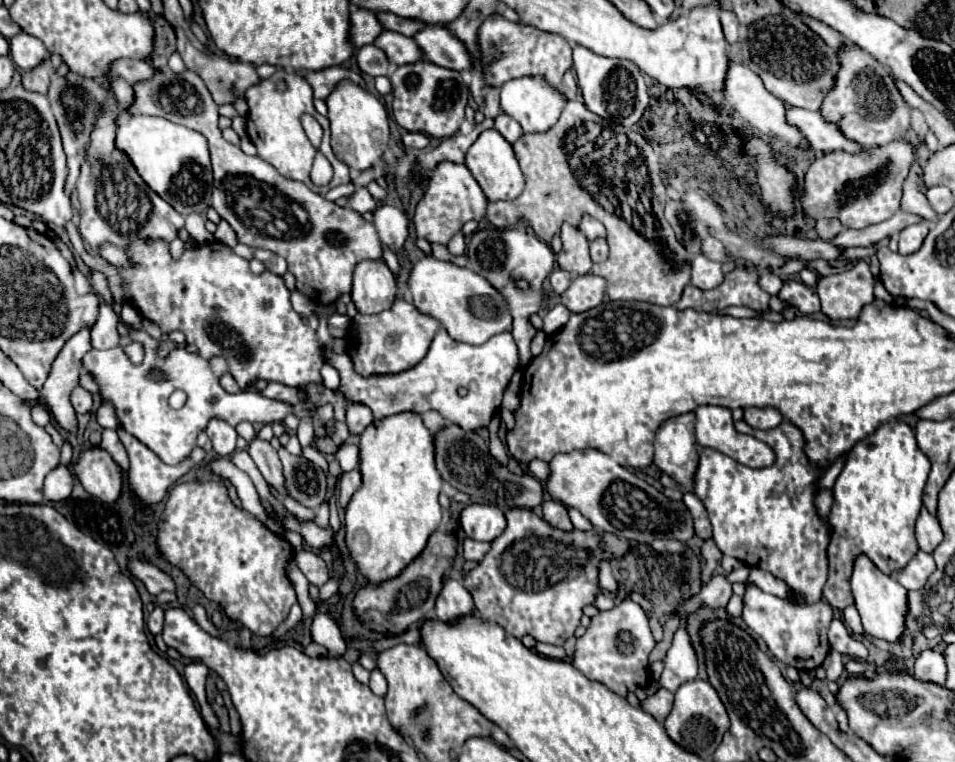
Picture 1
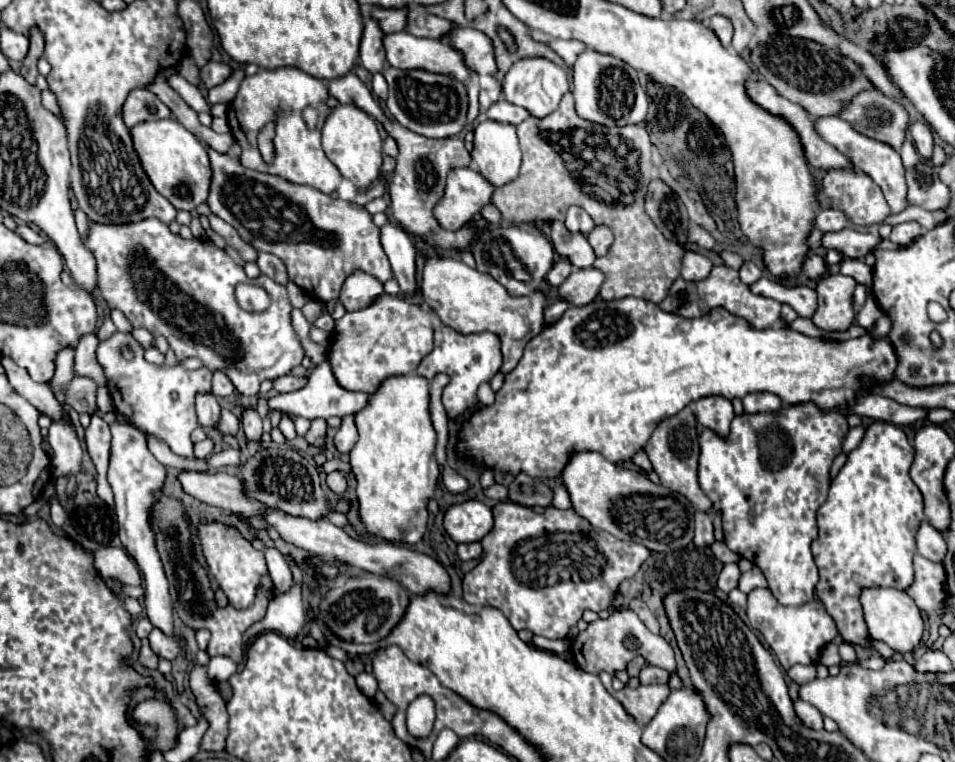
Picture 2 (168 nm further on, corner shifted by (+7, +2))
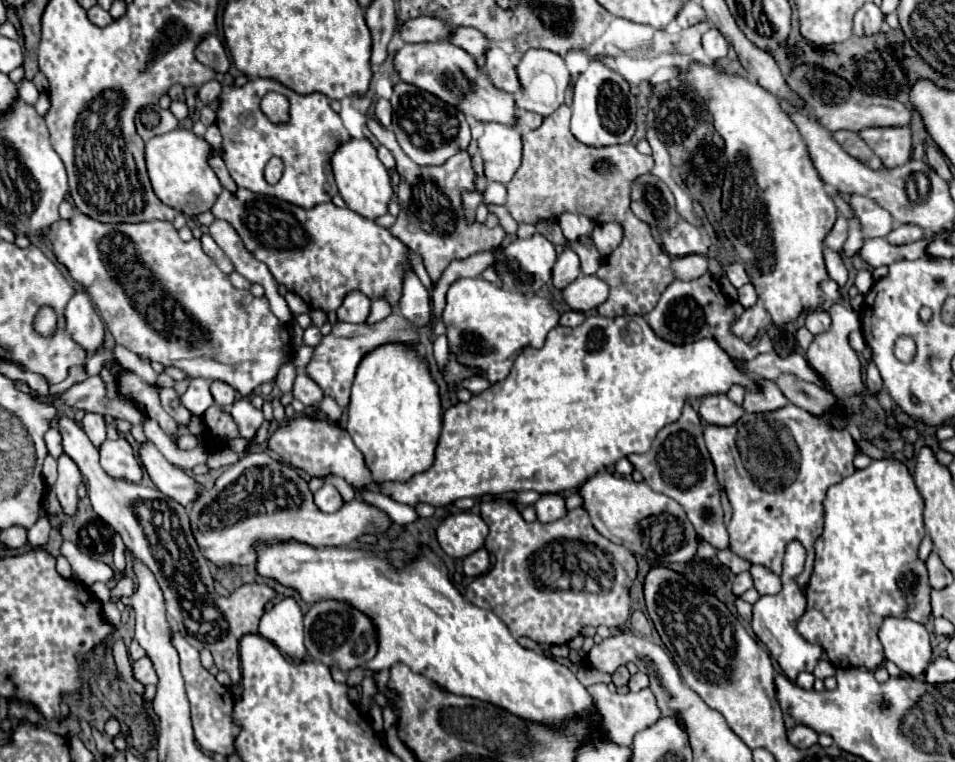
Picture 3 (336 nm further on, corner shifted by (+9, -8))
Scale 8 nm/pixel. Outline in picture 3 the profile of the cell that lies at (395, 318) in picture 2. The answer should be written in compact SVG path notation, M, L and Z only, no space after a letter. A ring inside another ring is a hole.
M392 313L392 315L388 315L386 319L382 319L374 325L370 325L370 323L352 325L352 323L340 323L338 321L332 327L332 331L322 337L320 345L314 347L314 355L312 355L312 361L306 367L306 373L322 387L324 395L332 397L342 409L346 409L348 403L350 403L350 387L354 383L356 369L358 369L360 361L370 351L374 351L376 347L380 347L384 343L402 343L402 345L408 345L408 347L416 349L418 341L420 341L418 329L408 319L404 319L400 313Z

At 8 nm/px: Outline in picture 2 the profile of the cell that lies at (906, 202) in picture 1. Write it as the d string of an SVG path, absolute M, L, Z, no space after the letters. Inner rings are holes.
M822 117L822 119L816 119L814 123L816 123L818 135L824 141L828 141L838 151L842 151L846 157L850 157L858 169L862 169L866 175L872 177L874 183L880 185L880 189L884 191L884 197L886 197L892 213L900 213L900 211L904 211L908 207L908 201L906 201L906 181L904 181L904 165L902 165L902 159L900 159L898 151L894 151L886 143L874 141L874 139L854 131L852 125L848 121L842 121L840 117Z

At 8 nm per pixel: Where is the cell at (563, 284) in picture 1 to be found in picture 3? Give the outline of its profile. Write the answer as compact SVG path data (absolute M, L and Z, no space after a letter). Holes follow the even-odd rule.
M566 247L566 249L562 251L562 255L558 257L554 269L552 269L552 285L562 291L562 289L568 287L578 275L580 275L578 257L576 257L576 253L574 253L570 247Z

